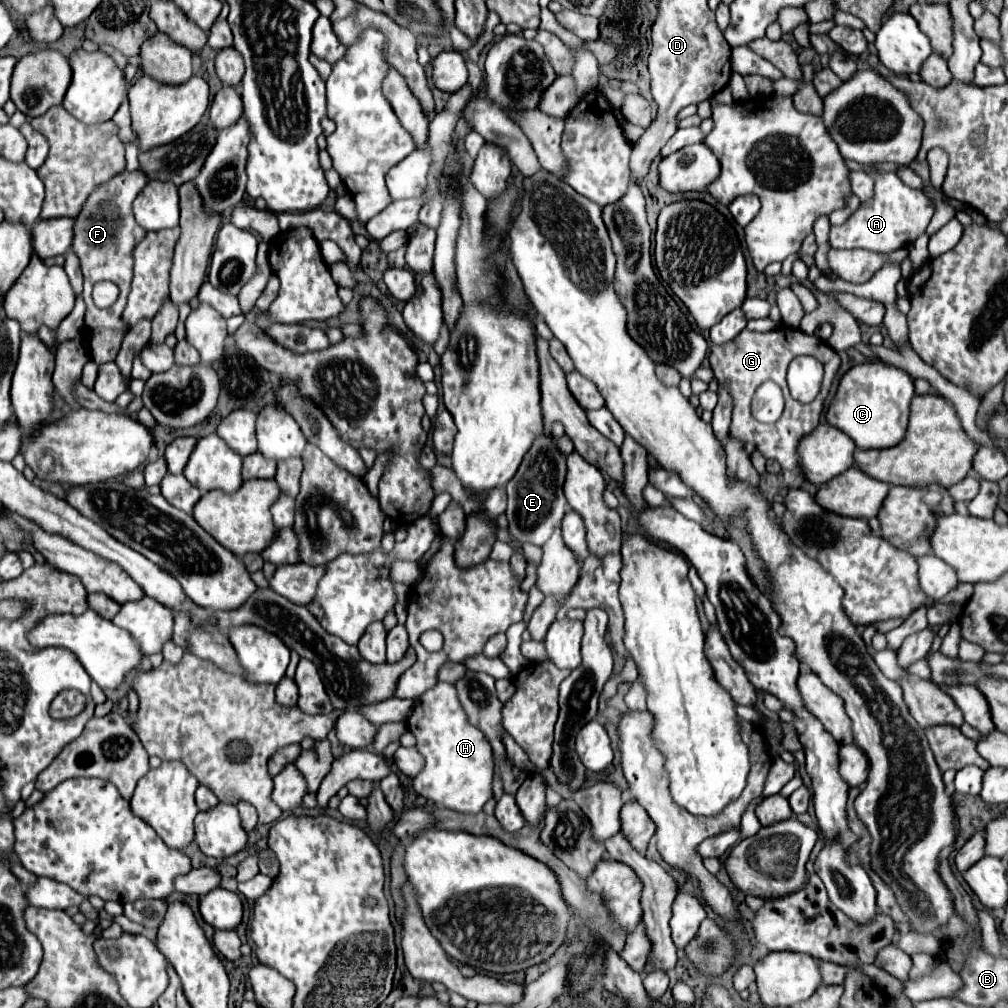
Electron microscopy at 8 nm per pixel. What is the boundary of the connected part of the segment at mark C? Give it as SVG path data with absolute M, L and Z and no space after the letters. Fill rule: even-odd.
M880 361L854 365L840 379L838 391L826 411L826 421L846 433L858 449L892 447L898 445L906 433L912 397L914 379L906 371Z

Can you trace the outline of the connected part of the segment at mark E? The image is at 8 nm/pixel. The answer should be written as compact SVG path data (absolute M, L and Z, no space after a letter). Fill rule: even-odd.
M544 433L534 441L532 449L526 453L516 475L506 485L508 489L508 509L506 509L508 531L514 539L518 539L520 543L534 543L538 547L542 547L550 539L554 527L560 525L568 509L564 491L562 491L564 479L566 479L566 457L558 451L556 441L548 433ZM544 461L546 461L546 481L538 481L542 475Z

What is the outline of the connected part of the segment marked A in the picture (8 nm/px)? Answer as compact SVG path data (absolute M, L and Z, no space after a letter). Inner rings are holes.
M892 171L876 177L874 201L860 205L844 225L830 229L830 243L834 249L867 249L876 253L892 253L902 247L910 247L928 227L934 205L920 191L904 185L900 177Z

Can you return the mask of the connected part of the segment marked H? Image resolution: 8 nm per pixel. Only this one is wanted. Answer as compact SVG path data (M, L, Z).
M438 683L434 689L418 697L408 727L418 741L416 749L426 759L426 767L418 777L414 777L416 793L460 813L482 811L484 803L492 797L492 747L484 733L470 725L454 685Z

